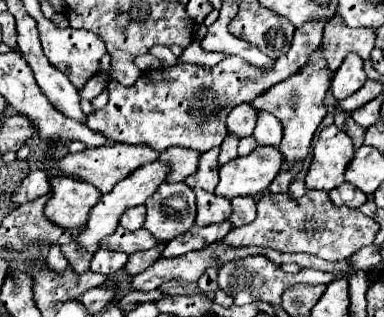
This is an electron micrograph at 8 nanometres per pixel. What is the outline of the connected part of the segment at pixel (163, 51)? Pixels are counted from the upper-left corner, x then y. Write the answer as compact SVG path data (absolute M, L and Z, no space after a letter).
M162 45L152 47L152 49L150 49L150 55L154 55L154 57L158 57L158 59L166 61L168 65L174 65L174 61L176 61L176 55L174 55L168 47L162 47Z

